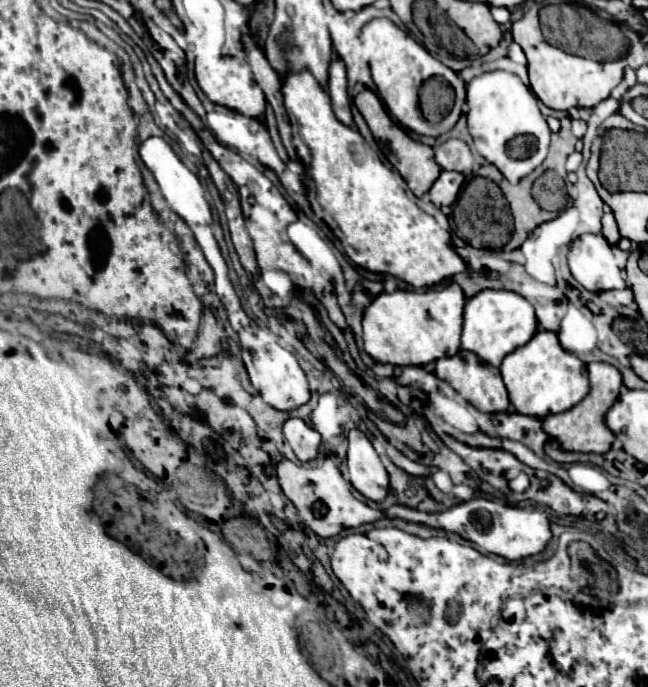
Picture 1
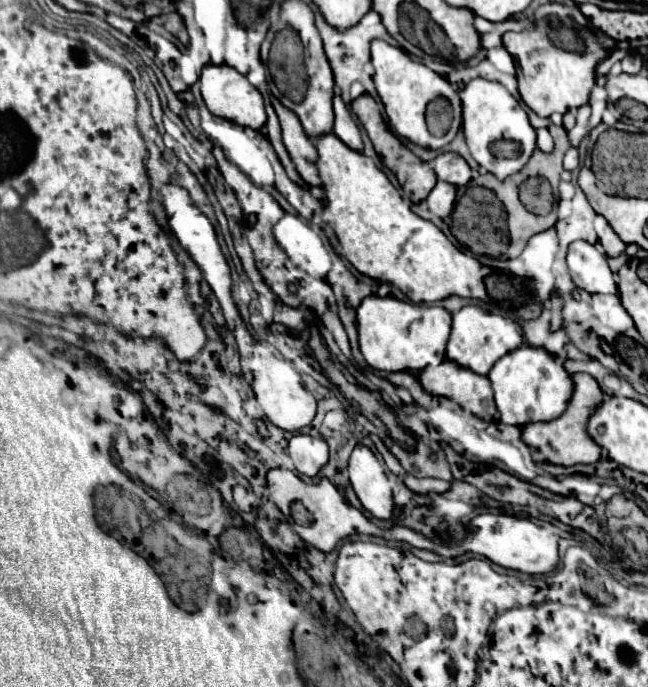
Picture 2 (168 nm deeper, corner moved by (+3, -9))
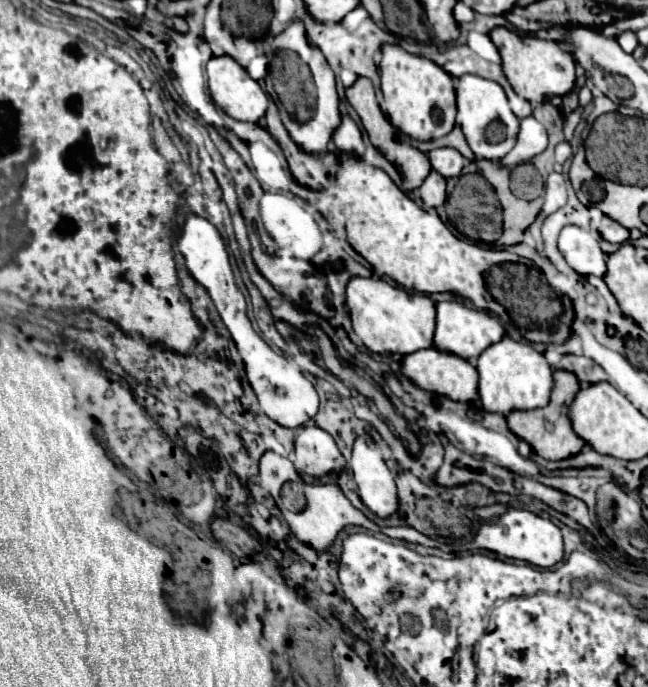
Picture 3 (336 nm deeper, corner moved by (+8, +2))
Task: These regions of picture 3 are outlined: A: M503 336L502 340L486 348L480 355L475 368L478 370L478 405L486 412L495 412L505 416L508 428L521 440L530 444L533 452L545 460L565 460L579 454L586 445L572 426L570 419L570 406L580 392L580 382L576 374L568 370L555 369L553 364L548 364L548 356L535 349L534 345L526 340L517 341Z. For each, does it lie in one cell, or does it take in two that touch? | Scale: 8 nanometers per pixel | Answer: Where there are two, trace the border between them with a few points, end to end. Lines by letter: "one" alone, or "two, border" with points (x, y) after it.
A: two, border (554, 368), (552, 370), (553, 386), (549, 401), (545, 406), (515, 410), (505, 416)

